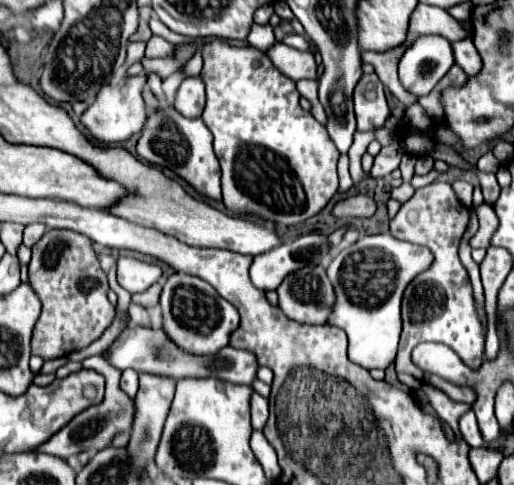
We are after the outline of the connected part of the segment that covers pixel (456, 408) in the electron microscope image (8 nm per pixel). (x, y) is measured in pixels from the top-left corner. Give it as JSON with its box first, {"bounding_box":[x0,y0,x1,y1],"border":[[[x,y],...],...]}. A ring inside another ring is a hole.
{"bounding_box":[422,383,470,439],"border":[[[422,383],[422,391],[426,393],[426,399],[428,399],[428,403],[432,405],[432,409],[436,411],[436,415],[438,415],[442,421],[446,421],[446,423],[454,429],[456,439],[460,439],[458,419],[460,419],[460,415],[464,415],[464,413],[470,409],[470,405],[466,405],[466,403],[456,403],[456,401],[448,399],[440,389],[436,389],[436,387],[428,385],[428,383]]]}

